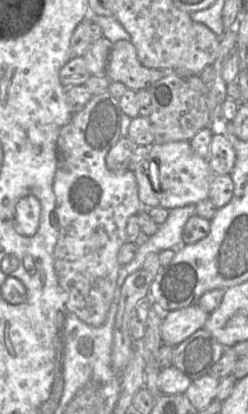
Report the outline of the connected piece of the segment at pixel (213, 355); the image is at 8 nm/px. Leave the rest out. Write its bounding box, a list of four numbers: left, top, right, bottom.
[171,328,225,381]

